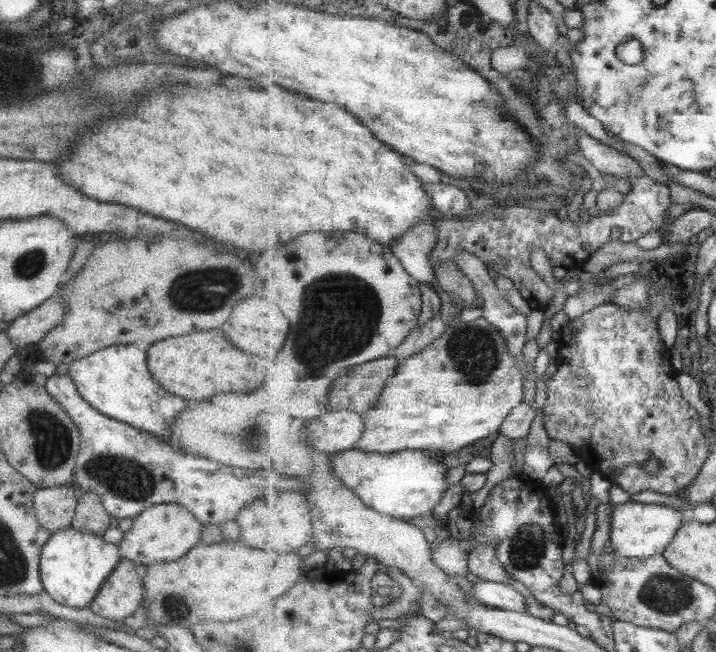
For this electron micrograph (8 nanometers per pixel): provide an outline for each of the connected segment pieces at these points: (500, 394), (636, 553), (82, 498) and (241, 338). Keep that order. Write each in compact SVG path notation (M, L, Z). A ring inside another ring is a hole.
M484 317L471 323L454 322L442 338L438 338L436 342L432 342L426 350L422 350L422 352L414 354L412 358L401 362L401 365L398 366L398 374L394 377L390 380L385 392L382 393L378 406L372 412L363 413L367 428L362 440L357 444L358 449L362 449L368 453L378 452L382 454L397 453L403 450L426 450L439 455L450 452L458 453L462 448L466 448L466 446L482 440L482 438L500 432L506 419L512 414L512 410L518 408L518 406L522 406L524 404L524 396L526 396L526 392L524 392L524 382L526 382L524 373L522 373L518 359L514 357L510 350L508 339L506 339L505 334L500 329L493 325L493 322Z
M633 500L623 504L613 504L612 517L610 518L612 534L609 544L614 547L614 552L618 556L632 559L664 555L666 549L678 537L679 530L685 521L685 511L676 510L672 506L638 503Z
M91 491L79 493L72 527L102 537L106 529L110 527L110 518L109 515L105 514L102 500L97 493Z
M246 298L238 302L232 310L232 316L224 324L224 334L244 352L256 356L276 356L288 340L290 334L290 318L282 314L280 304L262 300L262 298ZM254 316L254 318L252 318Z

